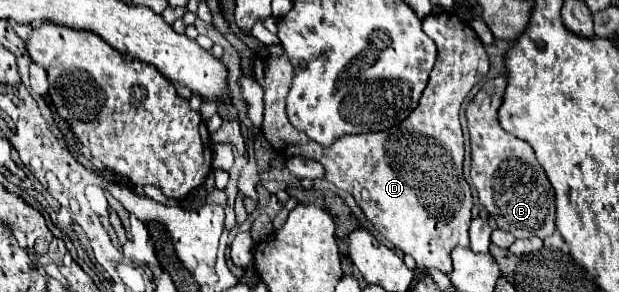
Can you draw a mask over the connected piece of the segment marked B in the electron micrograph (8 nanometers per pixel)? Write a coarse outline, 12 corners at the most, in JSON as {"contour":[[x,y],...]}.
{"contour":[[506,75],[466,105],[480,203],[514,237],[548,237],[554,189],[498,121]]}

